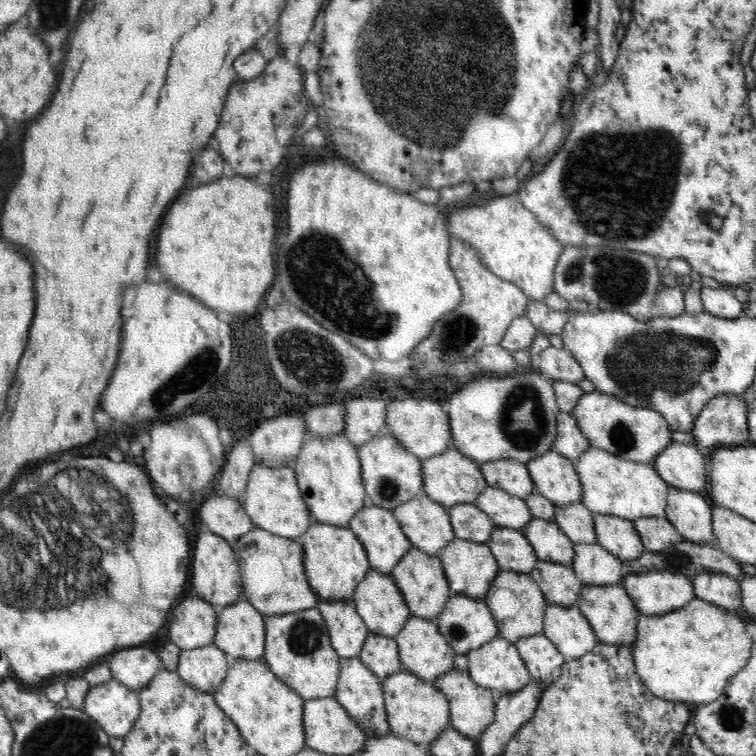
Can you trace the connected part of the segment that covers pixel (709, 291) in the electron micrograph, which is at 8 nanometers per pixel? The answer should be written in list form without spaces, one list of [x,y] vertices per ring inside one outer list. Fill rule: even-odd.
[[[731,287],[699,288],[699,291],[705,312],[727,319],[737,319],[744,315],[743,303],[738,302]]]

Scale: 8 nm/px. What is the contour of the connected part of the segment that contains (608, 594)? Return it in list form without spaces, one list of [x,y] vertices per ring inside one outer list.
[[[584,584],[579,592],[576,606],[588,619],[600,643],[631,647],[635,642],[640,612],[621,584],[604,586]]]

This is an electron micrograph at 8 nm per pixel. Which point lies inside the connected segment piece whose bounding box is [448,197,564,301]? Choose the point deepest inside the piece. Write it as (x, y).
(510, 242)

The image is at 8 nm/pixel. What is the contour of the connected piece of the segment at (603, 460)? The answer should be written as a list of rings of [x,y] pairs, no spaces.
[[[590,447],[574,460],[581,487],[582,500],[593,514],[607,514],[626,518],[660,518],[665,516],[669,484],[656,472],[652,464],[632,462],[605,450]]]

